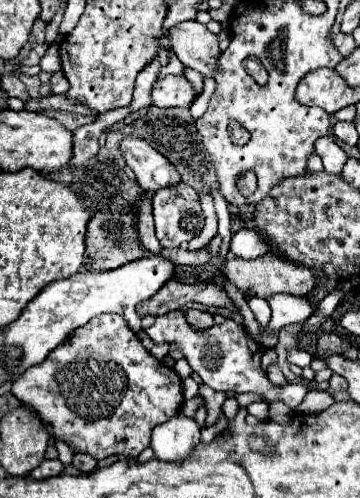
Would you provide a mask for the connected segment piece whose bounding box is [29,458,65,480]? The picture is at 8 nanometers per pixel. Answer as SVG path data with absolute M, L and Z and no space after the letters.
M55 458L55 460L43 460L35 470L31 470L31 478L35 480L43 480L43 478L49 478L49 476L57 476L63 472L63 464Z

